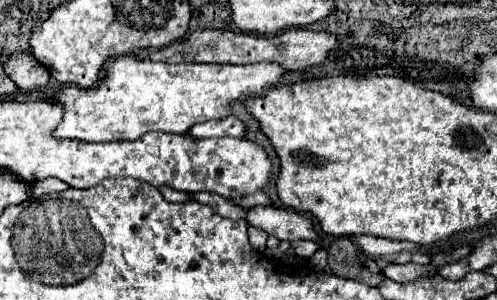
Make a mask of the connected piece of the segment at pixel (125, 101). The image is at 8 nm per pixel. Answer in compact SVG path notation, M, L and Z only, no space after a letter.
M119 56L105 64L107 76L97 88L77 88L67 86L57 92L53 102L61 102L65 106L65 114L61 124L57 126L57 138L75 138L85 142L113 142L113 140L137 140L149 130L159 132L181 132L185 134L189 128L201 122L219 120L229 116L229 106L243 96L263 94L269 88L281 84L281 78L289 72L281 64L165 64L151 60L137 60L135 56Z

